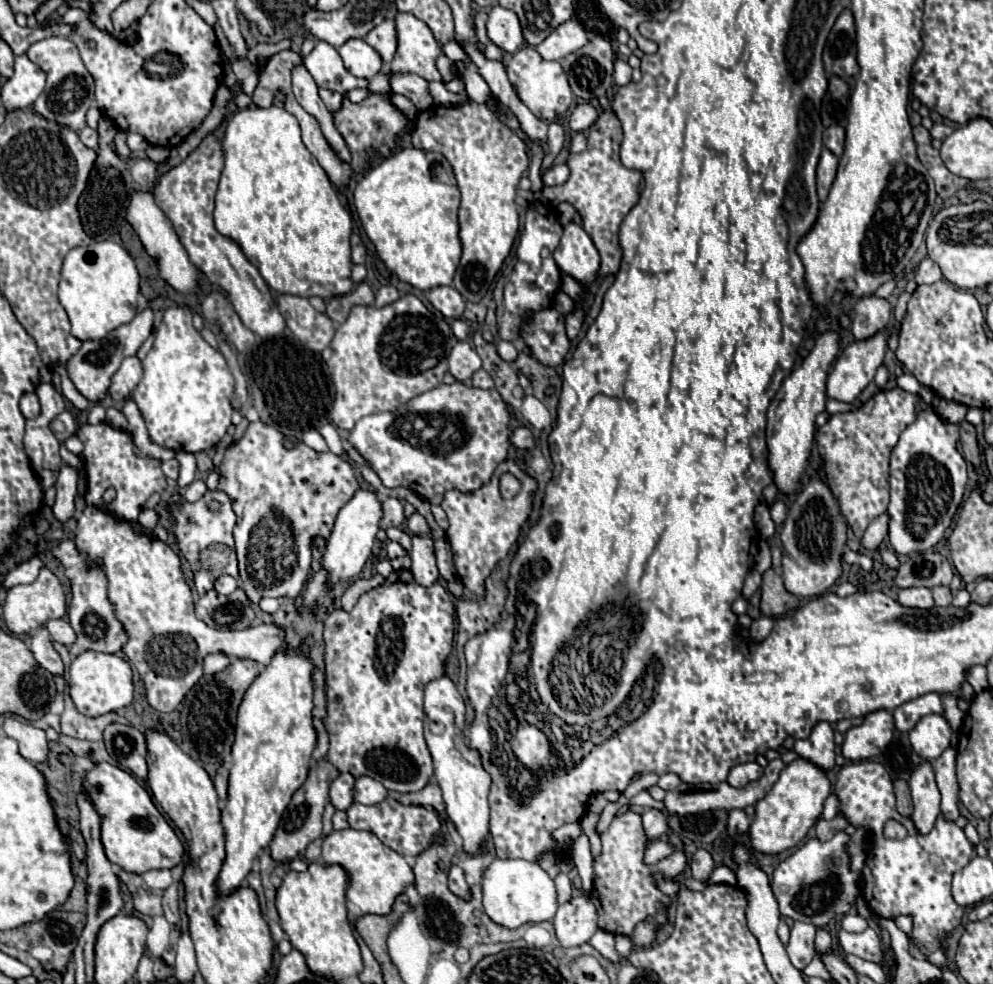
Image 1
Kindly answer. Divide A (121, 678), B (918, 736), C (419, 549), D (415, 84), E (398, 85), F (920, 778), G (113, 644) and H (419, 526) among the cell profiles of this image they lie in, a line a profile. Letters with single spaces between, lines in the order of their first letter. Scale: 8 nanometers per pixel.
A
B
C
D E
F
G
H

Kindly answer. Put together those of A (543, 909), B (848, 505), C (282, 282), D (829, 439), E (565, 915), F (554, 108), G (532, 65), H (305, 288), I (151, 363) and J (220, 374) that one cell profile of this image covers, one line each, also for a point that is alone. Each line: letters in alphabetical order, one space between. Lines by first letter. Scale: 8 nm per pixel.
A
B D
C H
E
F G
I J

